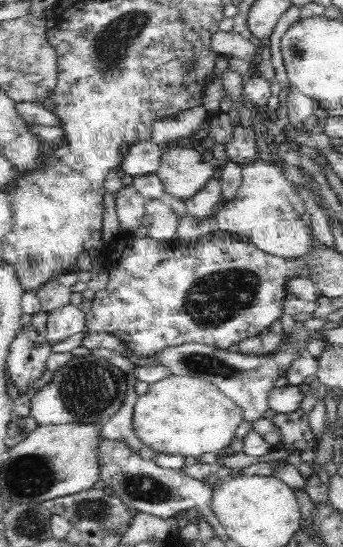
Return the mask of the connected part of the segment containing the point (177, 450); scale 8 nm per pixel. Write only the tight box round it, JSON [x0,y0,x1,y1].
[132,376,243,456]

